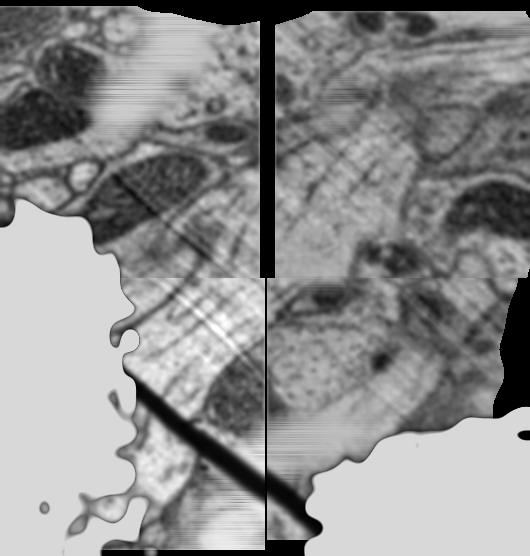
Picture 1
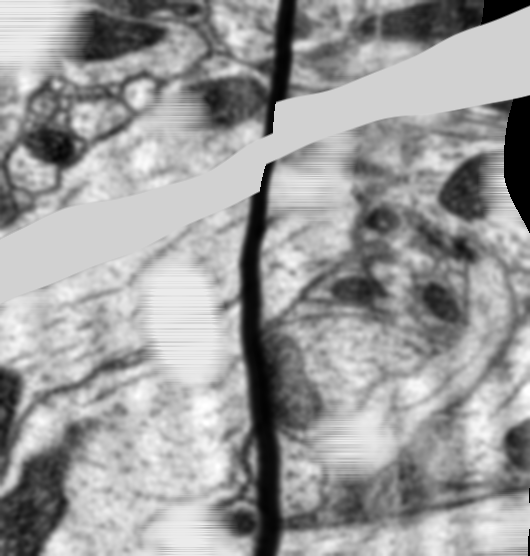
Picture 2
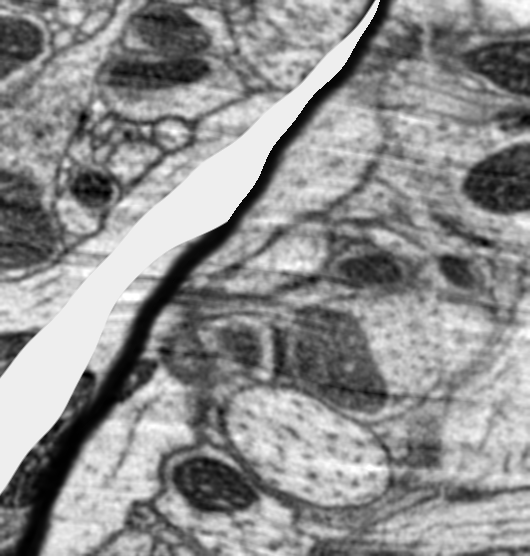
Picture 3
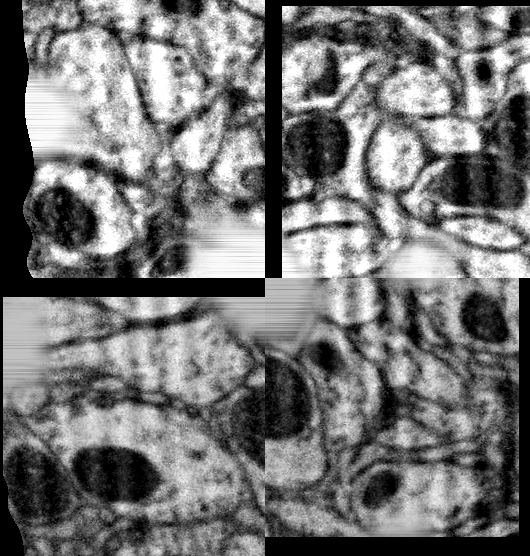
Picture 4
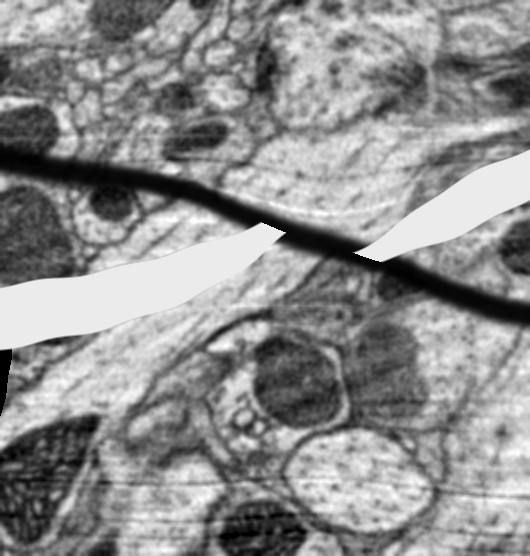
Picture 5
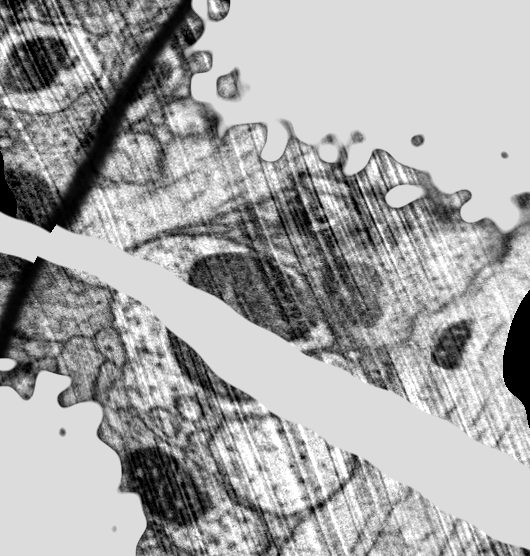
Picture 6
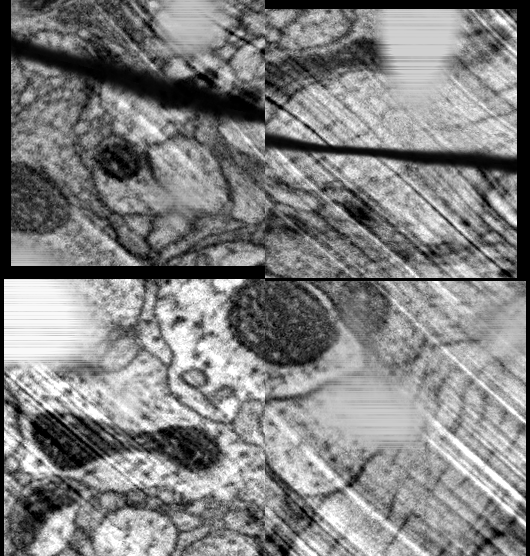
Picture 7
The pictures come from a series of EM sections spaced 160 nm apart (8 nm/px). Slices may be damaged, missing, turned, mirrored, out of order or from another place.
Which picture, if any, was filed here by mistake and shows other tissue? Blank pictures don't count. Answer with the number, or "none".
4

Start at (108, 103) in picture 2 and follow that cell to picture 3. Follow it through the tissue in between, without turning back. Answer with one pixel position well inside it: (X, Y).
(127, 162)

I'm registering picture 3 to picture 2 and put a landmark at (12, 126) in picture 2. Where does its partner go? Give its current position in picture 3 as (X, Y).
(48, 169)

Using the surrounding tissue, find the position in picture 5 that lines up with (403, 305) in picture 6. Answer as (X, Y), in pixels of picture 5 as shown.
(452, 367)

